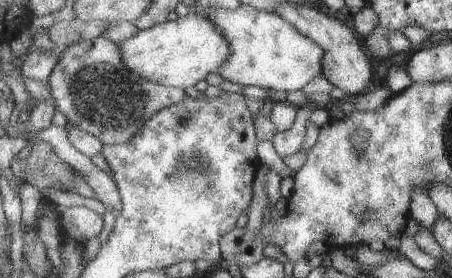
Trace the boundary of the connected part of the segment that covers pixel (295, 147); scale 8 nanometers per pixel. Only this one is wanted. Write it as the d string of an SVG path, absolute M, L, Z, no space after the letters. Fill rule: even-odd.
M315 105L299 107L293 127L287 131L278 131L275 134L273 140L275 149L282 158L295 155L301 149L303 137L305 137L305 131L307 131L309 124L309 116L316 108Z

